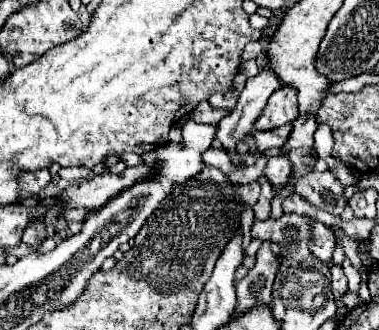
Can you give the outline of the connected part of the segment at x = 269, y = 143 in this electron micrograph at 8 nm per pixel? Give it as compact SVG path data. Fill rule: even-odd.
M281 125L277 129L269 129L269 131L255 131L253 137L257 141L257 151L265 151L271 147L283 147L291 135L293 125Z

